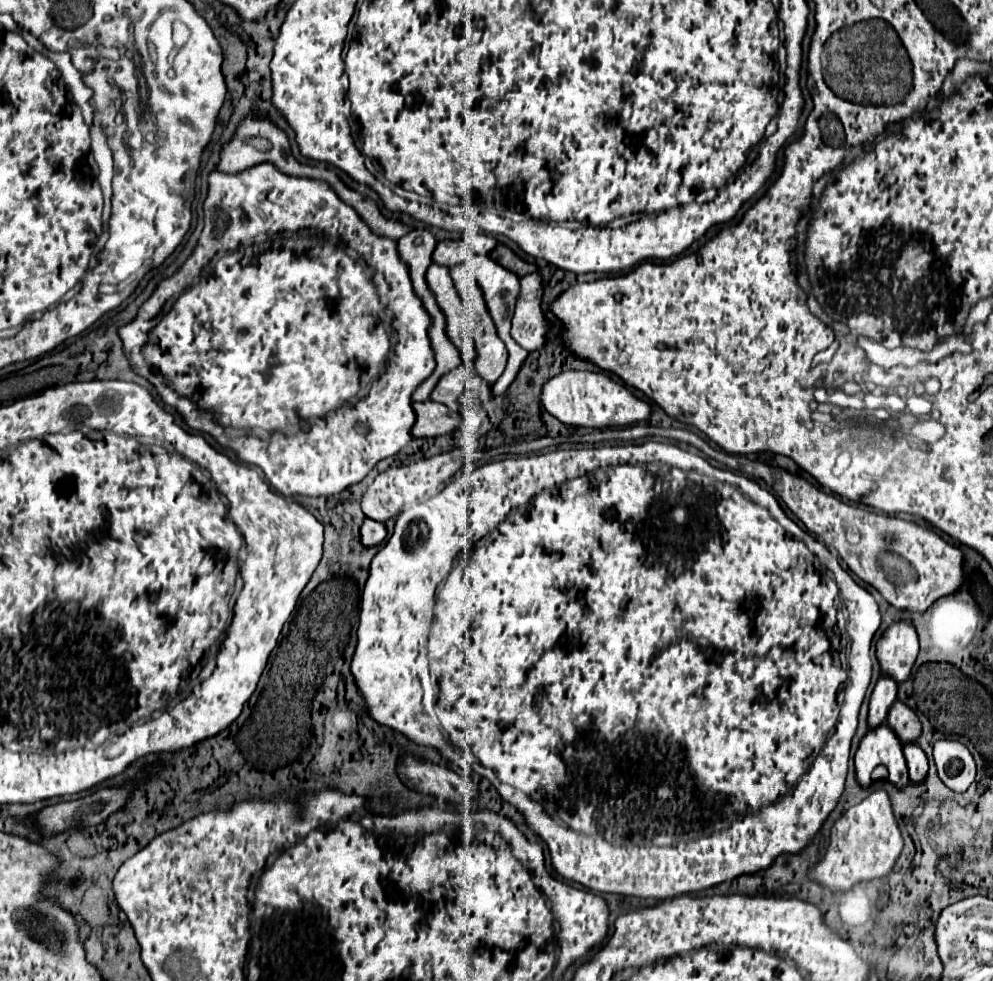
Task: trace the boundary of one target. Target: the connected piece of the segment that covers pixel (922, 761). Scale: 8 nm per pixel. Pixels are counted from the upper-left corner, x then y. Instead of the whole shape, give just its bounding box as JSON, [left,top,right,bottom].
[904,746,928,784]

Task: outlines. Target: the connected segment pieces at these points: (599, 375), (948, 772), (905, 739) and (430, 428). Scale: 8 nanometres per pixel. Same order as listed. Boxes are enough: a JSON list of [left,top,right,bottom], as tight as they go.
[[540,370,650,428],[934,740,976,792],[886,702,922,744],[412,402,460,438]]

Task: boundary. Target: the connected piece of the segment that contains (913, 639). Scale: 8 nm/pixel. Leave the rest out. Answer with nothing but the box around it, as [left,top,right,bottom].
[876,622,918,684]

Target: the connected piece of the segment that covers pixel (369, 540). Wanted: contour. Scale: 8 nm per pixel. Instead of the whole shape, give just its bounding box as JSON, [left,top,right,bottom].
[360,518,386,548]

